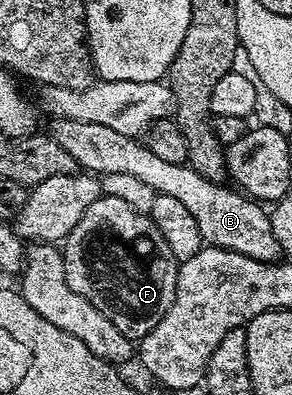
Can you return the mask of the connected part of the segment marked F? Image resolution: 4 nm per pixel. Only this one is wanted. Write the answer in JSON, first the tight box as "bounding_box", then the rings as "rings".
{"bounding_box":[61,194,180,340],"rings":[[[102,194],[64,239],[61,251],[64,280],[68,280],[68,288],[100,308],[100,312],[104,312],[104,316],[108,316],[108,320],[112,320],[112,324],[116,324],[116,328],[124,332],[124,336],[132,340],[148,336],[148,332],[152,332],[152,328],[156,328],[156,324],[164,320],[164,312],[172,308],[180,265],[178,258],[172,256],[168,240],[164,240],[160,228],[156,228],[150,215],[136,212],[136,208],[131,208],[125,200],[116,200],[116,196]]]}

